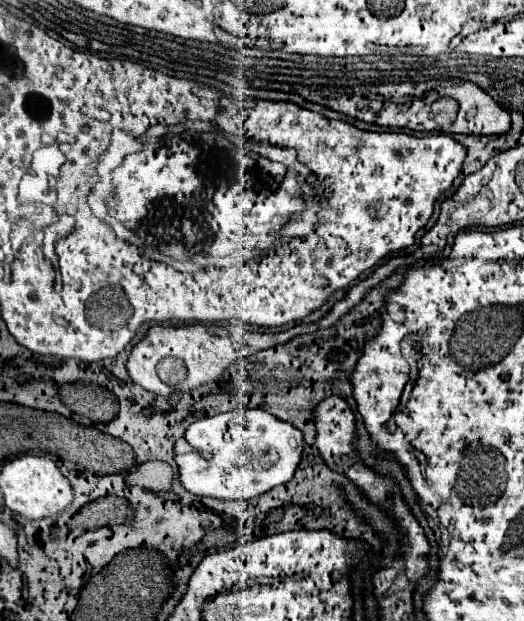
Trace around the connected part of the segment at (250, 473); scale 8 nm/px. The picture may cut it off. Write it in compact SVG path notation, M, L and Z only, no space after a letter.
M235 409L215 417L205 417L195 421L185 431L187 443L193 447L191 453L177 455L175 463L179 469L179 481L183 487L199 497L217 497L217 499L253 499L269 489L283 485L293 479L301 457L303 457L303 433L291 423L263 411L263 409Z

